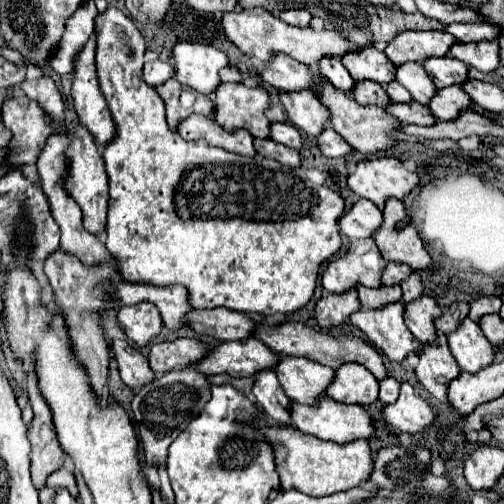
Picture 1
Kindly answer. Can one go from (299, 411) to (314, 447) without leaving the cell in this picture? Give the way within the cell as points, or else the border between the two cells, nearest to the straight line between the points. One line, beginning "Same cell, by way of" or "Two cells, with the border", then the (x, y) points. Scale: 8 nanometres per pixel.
Two cells, with the border (293, 426), (298, 428), (300, 432), (305, 432), (320, 438), (320, 440), (336, 444), (349, 444), (359, 439), (368, 441)

